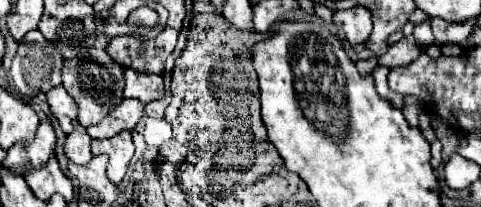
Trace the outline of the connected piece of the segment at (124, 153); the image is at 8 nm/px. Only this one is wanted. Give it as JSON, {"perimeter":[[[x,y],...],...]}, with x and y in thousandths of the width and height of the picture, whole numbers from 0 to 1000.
{"perimeter":[[[254,633],[237,671],[195,671],[191,681],[191,749],[212,749],[212,739],[220,739],[229,758],[225,855],[233,884],[245,894],[266,816],[274,749],[279,749],[279,691],[274,691],[270,643]]]}

